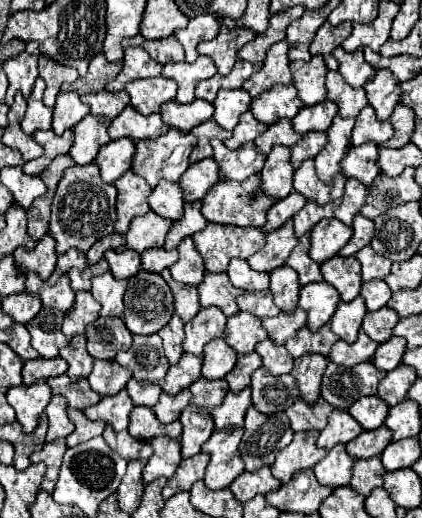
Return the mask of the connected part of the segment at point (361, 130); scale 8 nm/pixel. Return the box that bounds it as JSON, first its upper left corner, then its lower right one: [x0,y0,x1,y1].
[351,106,393,146]

